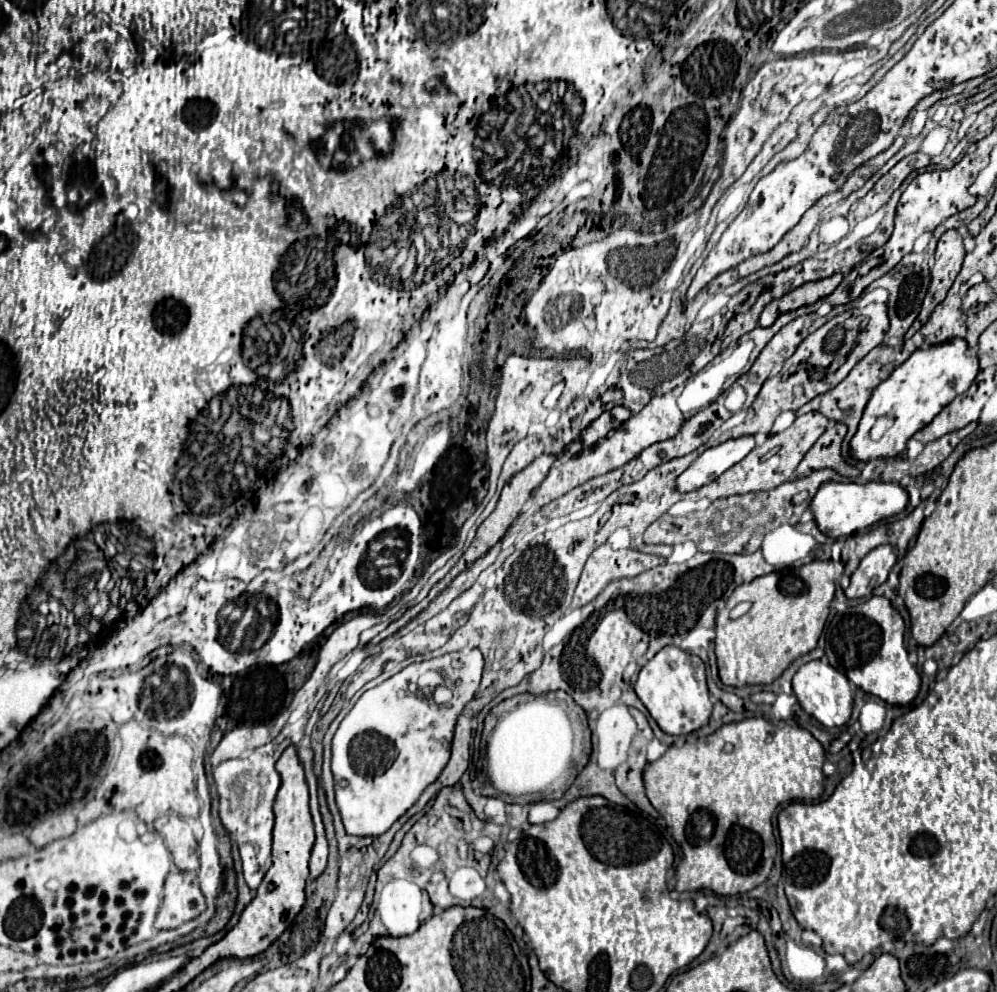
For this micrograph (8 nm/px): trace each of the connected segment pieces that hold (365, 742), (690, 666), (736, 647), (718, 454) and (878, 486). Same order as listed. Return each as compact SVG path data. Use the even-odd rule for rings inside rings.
M464 649L412 663L378 687L362 693L332 739L336 805L348 835L378 837L386 833L418 801L422 791L438 779L450 759L456 719L480 685L482 667L482 653ZM426 673L438 673L440 685L452 689L454 697L448 703L436 705L430 701L426 693L432 687L420 685Z
M664 647L658 651L642 669L634 683L634 691L658 723L658 727L668 735L688 735L708 723L712 713L712 703L706 687L706 667L696 655L688 655L678 647Z
M812 560L802 567L780 569L736 587L726 607L716 615L714 651L720 681L728 687L744 687L778 679L792 661L816 647L836 590L849 584L842 561ZM742 601L748 601L752 607L732 621L728 613Z
M744 435L738 439L728 439L716 447L706 449L678 479L676 487L682 493L694 491L702 485L708 485L710 481L718 479L724 471L740 463L752 449L756 441L752 435Z
M826 481L820 485L816 497L810 501L810 513L814 515L814 521L818 529L826 537L842 537L842 535L852 535L854 531L866 529L872 523L892 517L908 505L908 493L902 489L898 483L880 483L880 481L870 481L870 483L840 483L840 481Z

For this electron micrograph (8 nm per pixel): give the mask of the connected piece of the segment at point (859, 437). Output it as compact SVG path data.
M956 337L928 349L916 349L886 381L874 389L864 409L858 433L850 441L852 457L858 461L898 457L916 431L928 425L948 403L974 383L978 371L978 355L968 349L964 339Z

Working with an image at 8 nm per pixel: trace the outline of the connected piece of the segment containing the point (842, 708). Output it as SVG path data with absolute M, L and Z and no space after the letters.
M826 661L804 663L792 679L792 689L794 689L794 695L800 703L800 707L808 715L812 715L816 721L820 721L824 727L842 727L850 719L852 703L854 703L850 681L846 679L846 675L842 675L840 671L830 667Z

